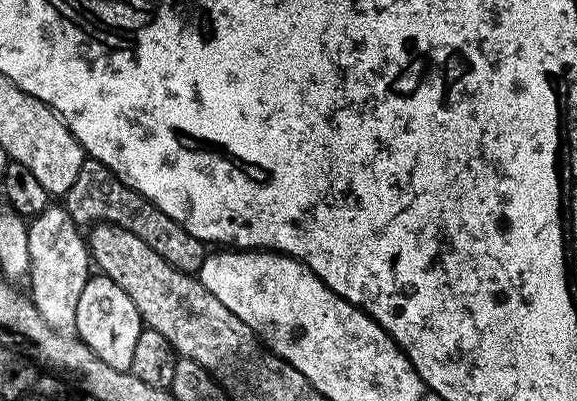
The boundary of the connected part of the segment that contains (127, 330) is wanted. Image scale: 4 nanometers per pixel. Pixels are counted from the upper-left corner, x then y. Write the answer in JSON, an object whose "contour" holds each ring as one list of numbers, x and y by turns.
{"contour":[[101,272,88,279,76,303,76,336,84,345,92,348,92,352,96,352,104,364,117,370,129,370,136,339,143,329,144,323,140,312,136,312,136,304,132,304,128,292,124,292,120,284]]}

